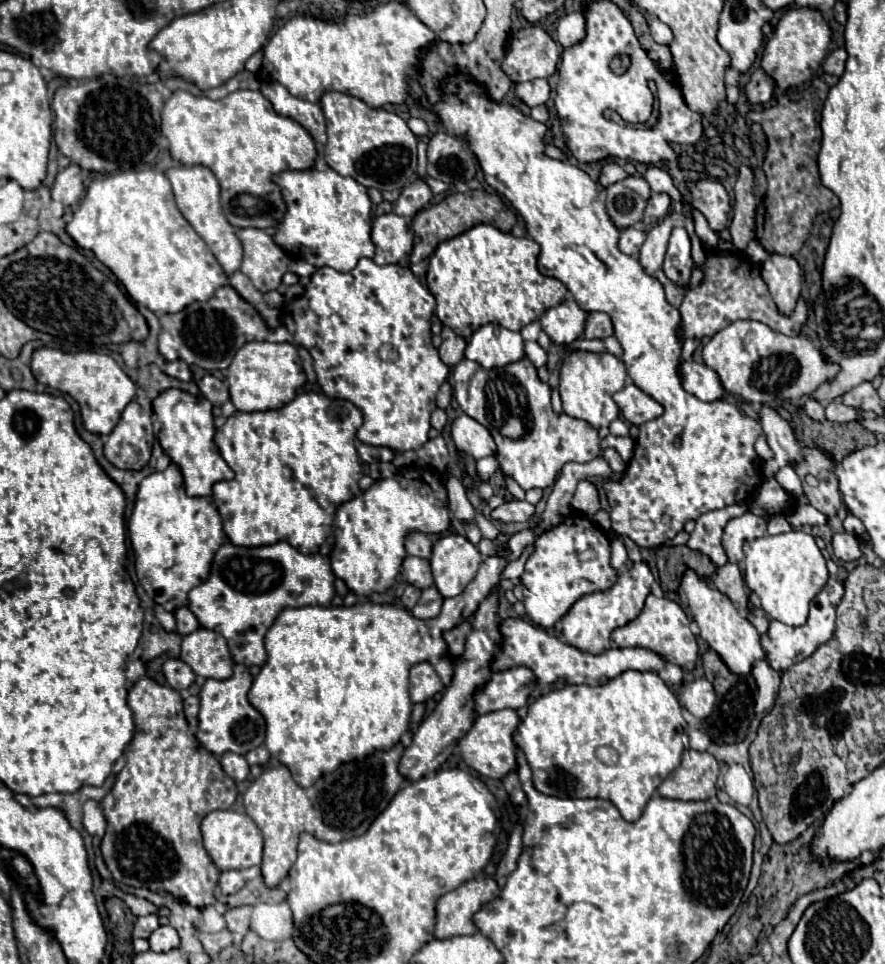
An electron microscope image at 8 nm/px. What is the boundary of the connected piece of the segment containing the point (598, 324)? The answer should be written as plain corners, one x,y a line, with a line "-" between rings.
592,312
588,316
586,328
584,328
584,338
608,338
614,334
612,320
608,314
602,312

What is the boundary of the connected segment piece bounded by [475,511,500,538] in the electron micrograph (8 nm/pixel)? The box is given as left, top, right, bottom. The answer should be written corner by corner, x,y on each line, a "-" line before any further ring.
481,511
476,512
475,522
478,524
478,528
482,530
482,538
496,538
498,536
500,530

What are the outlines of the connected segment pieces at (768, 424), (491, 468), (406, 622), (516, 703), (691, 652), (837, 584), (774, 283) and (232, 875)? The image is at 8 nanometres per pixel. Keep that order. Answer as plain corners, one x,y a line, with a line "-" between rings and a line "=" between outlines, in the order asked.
764,404
760,410
760,424
768,438
768,446
774,452
774,456
766,462
766,470
780,470
784,466
796,466
802,462
802,448
798,446
792,426
770,408
770,404
=
494,456
482,458
476,462
476,480
488,480
498,470
498,462
=
526,528
510,536
508,554
488,556
482,560
476,578
456,598
446,598
442,612
432,620
418,620
410,612
392,604
356,604
340,608
304,606
284,610
266,634
268,660
256,676
248,700
266,720
266,750
284,764
294,782
302,788
310,788
318,778
334,772
344,762
362,760
374,750
390,750
406,734
410,722
410,692
408,672
416,662
430,662
444,686
452,682
452,662
448,660
448,648
442,634
458,626
464,618
478,610
480,602
500,582
500,574
508,562
518,560
528,544
536,540
534,530
=
512,668
494,672
490,680
474,694
474,714
488,714
504,708
520,708
526,704
536,676
528,668
=
648,594
644,608
640,612
640,616
632,622
628,622
622,628
616,628
612,632
612,642
618,648
646,648
652,650
660,656
664,656
666,662
682,666
684,672
692,672
698,660
698,644
696,644
696,636
690,632
688,626
688,616
684,614
684,610
668,600
668,598
658,598
654,594
=
830,576
828,582
824,584
824,588
814,596
814,600
810,602
810,614
808,614
808,620
804,626
788,626
788,624
782,624
778,620
772,620
770,622
770,628
768,632
760,638
762,642
762,650
766,654
766,662
778,670
778,672
784,672
788,670
788,666
808,658
822,642
828,642
832,638
832,632
834,632
834,620
836,620
836,606
840,604
842,600
842,594
844,594
844,584
842,580
838,580
836,576
=
770,254
762,264
762,278
782,314
790,314
802,288
802,270
792,256
=
226,870
226,872
220,872
220,890
224,896
230,896
230,894
236,894
242,886
244,886
244,880
240,876
238,870

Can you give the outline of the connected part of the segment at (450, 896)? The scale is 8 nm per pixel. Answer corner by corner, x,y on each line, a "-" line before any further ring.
476,878
444,894
436,904
436,926
434,936
446,940
452,936
476,934
474,914
500,894
494,878

